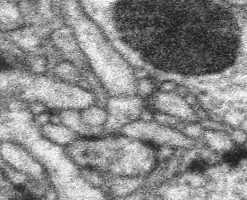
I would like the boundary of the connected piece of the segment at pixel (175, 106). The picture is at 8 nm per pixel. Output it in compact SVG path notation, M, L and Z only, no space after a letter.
M156 91L147 98L147 107L155 112L162 112L179 118L182 122L196 123L199 118L196 110L186 103L184 97L173 92Z

